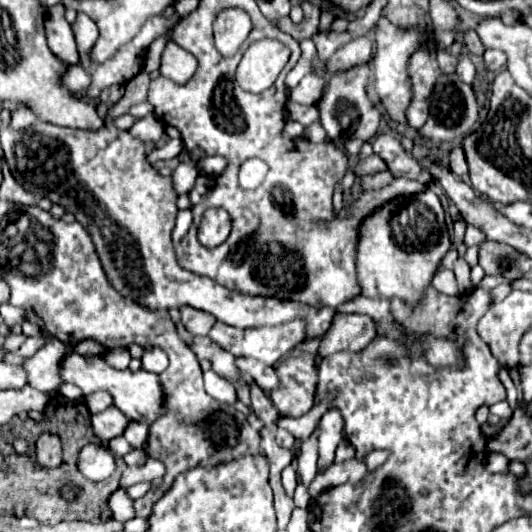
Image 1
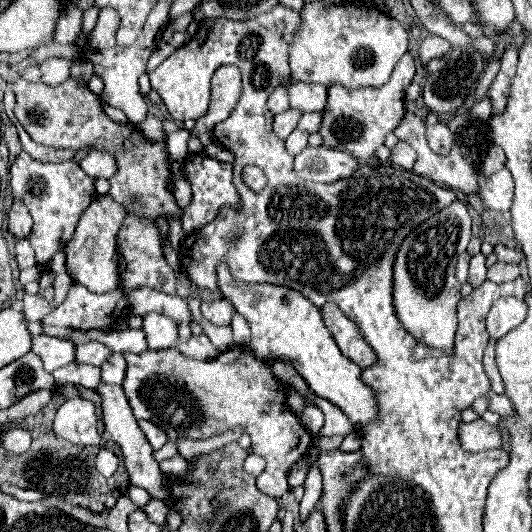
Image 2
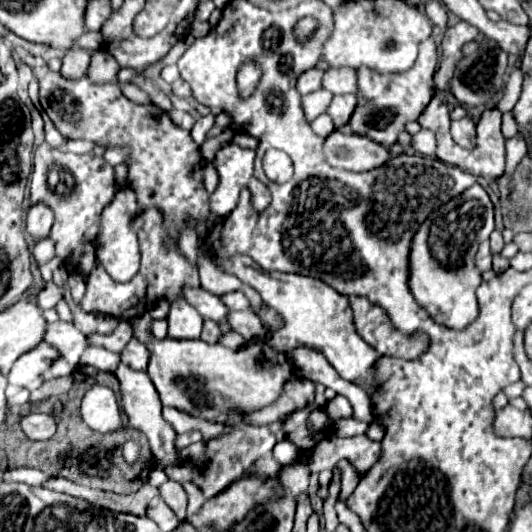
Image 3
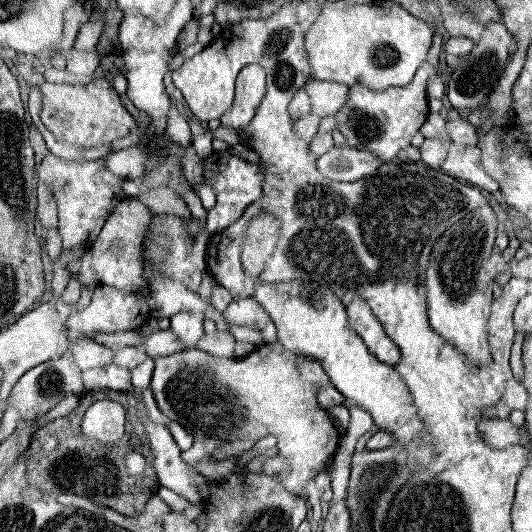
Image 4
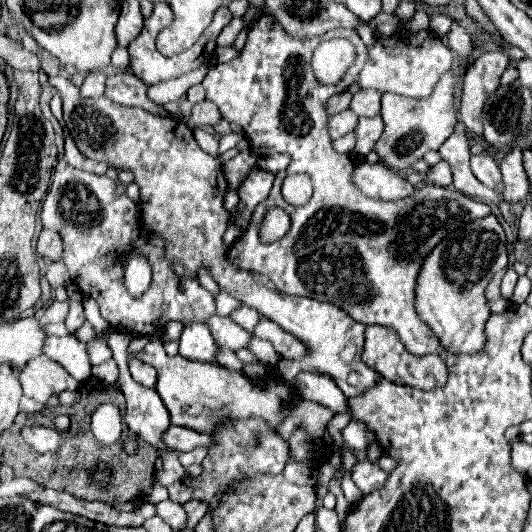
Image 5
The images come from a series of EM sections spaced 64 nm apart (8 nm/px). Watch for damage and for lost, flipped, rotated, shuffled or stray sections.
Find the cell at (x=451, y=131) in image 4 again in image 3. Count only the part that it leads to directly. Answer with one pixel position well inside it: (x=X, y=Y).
(x=464, y=131)

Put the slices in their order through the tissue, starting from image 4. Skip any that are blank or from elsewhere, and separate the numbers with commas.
4, 2, 3, 5, 1

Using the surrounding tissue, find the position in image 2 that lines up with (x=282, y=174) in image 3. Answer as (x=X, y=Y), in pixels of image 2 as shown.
(x=257, y=186)

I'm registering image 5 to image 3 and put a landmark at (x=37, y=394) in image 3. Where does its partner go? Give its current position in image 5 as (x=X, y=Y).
(x=47, y=407)

